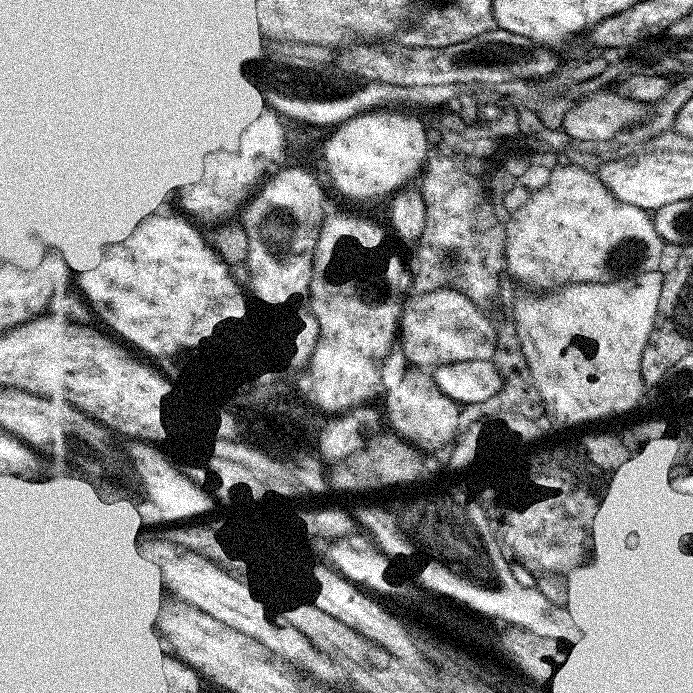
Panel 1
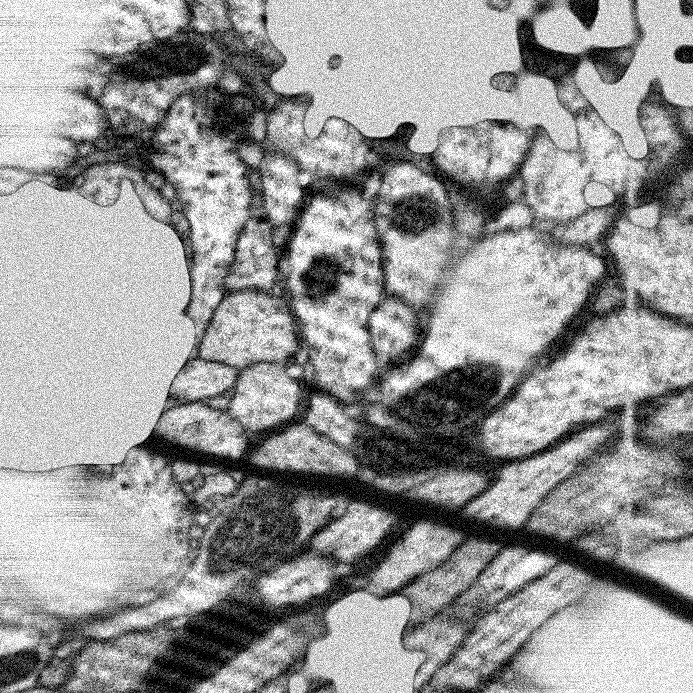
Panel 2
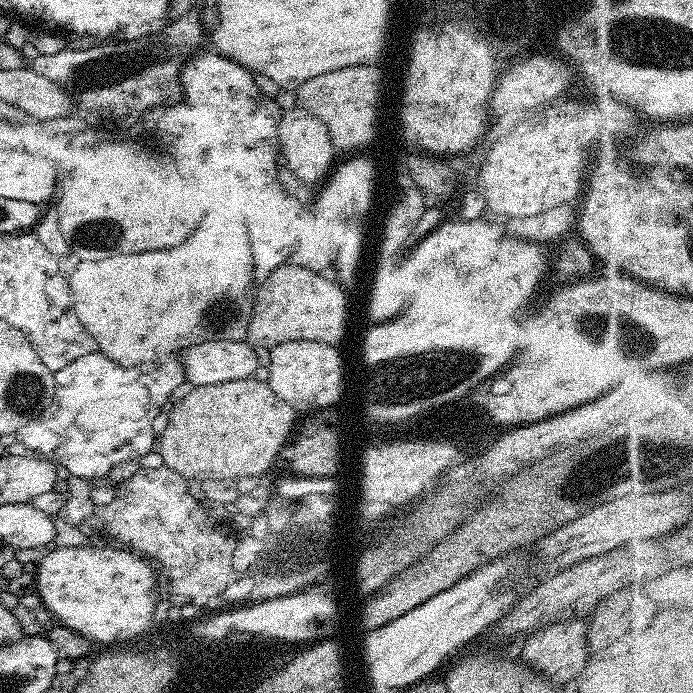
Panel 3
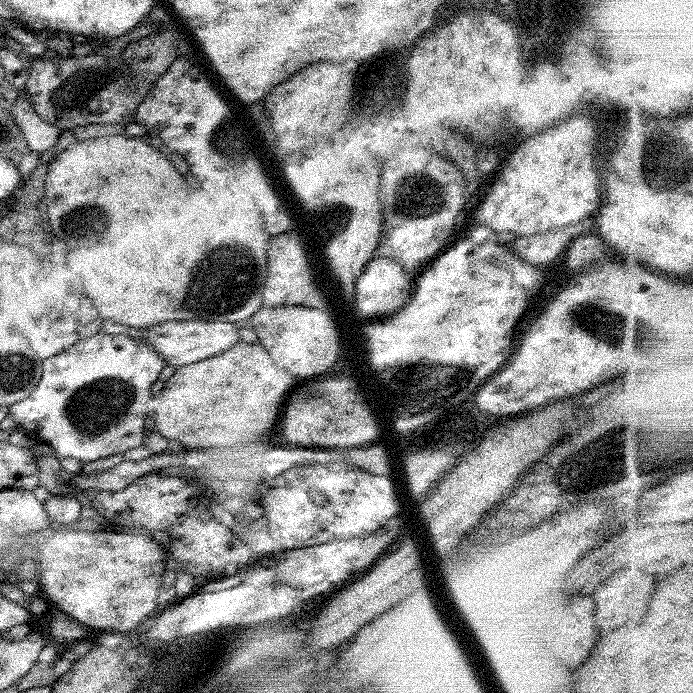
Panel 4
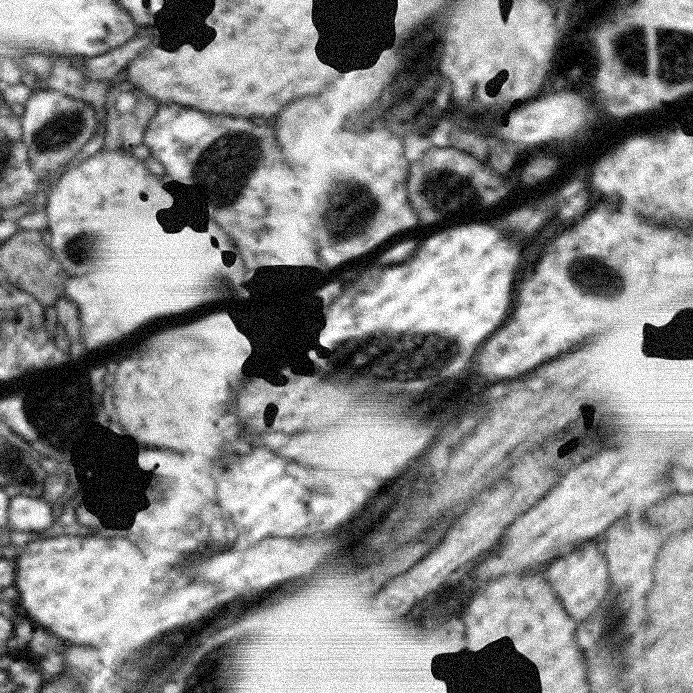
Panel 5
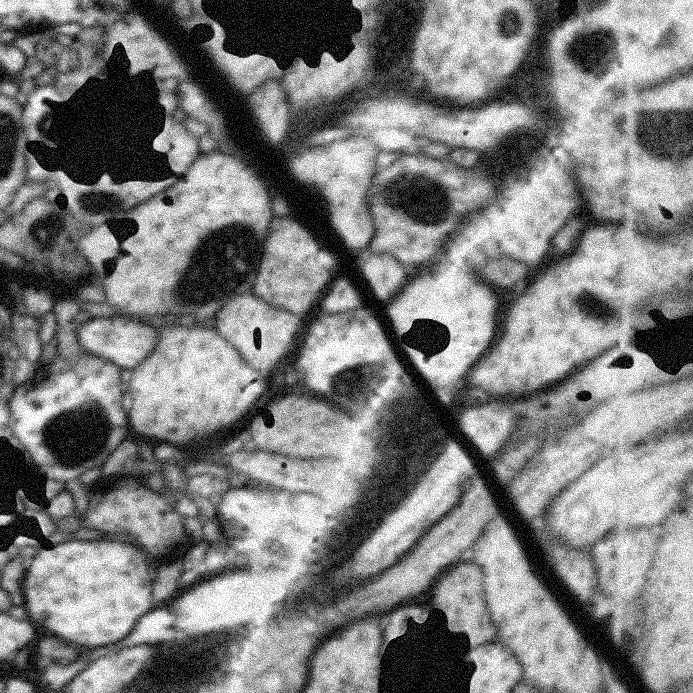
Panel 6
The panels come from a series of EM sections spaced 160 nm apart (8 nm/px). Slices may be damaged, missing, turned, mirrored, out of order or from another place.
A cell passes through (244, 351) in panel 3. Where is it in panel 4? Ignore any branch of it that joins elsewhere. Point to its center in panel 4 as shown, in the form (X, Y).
(182, 343)

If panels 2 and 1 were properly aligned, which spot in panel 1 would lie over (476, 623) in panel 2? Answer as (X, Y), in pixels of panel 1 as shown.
(216, 613)

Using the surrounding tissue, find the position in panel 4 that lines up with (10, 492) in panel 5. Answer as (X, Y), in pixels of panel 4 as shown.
(38, 490)

